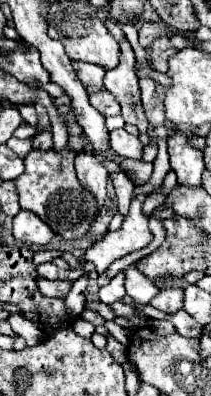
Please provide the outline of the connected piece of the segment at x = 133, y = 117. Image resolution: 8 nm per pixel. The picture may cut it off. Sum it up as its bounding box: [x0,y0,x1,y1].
[104,41,148,131]

